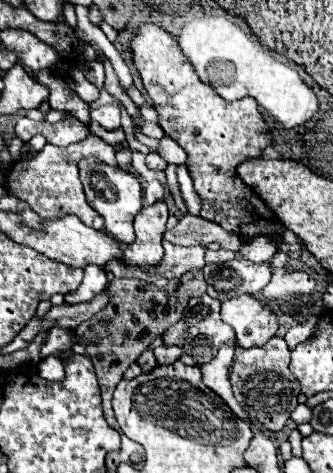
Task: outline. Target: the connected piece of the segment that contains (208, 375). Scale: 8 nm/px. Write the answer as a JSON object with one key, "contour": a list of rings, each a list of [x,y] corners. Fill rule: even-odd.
{"contour":[[[225,344],[219,354],[215,356],[215,360],[211,360],[209,364],[205,366],[199,366],[201,368],[201,374],[203,374],[203,382],[205,386],[209,386],[215,394],[219,394],[225,404],[233,410],[233,414],[245,422],[249,422],[247,414],[243,412],[241,404],[235,400],[233,396],[233,388],[231,388],[231,382],[227,378],[229,374],[229,366],[231,366],[231,360],[233,360],[233,352],[235,352],[235,346],[233,344]]]}

